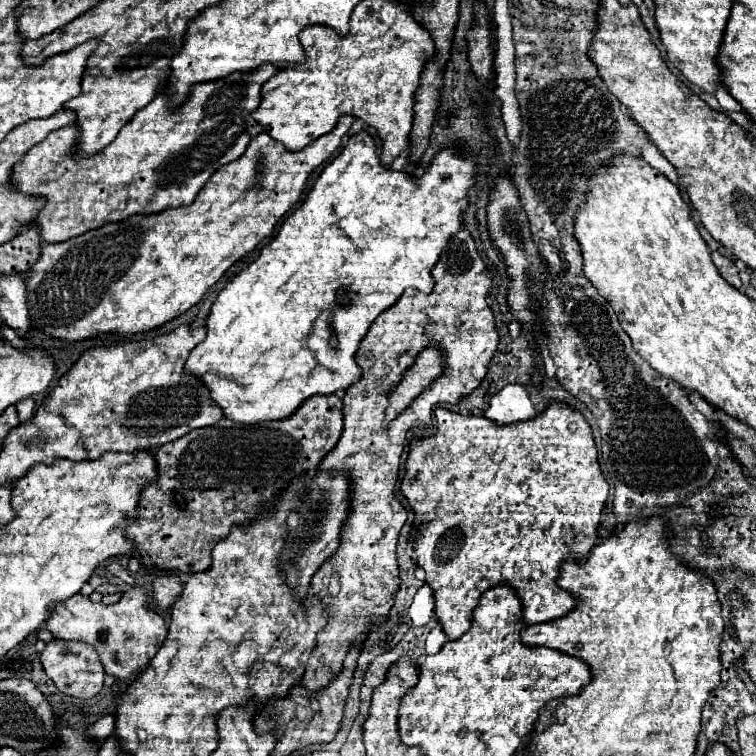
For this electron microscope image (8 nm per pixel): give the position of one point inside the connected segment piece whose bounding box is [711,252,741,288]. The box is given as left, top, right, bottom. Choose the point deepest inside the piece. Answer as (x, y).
(728, 270)

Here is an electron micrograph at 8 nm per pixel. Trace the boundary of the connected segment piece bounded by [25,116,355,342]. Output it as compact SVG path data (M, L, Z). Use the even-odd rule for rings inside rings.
M341 116L329 134L323 134L299 152L287 150L267 132L261 132L251 140L241 158L225 164L207 180L193 204L169 208L159 214L135 214L129 220L105 224L65 242L43 242L41 258L31 266L31 276L25 278L31 326L43 330L47 336L73 342L103 332L131 336L177 318L197 304L231 264L249 254L273 232L277 220L299 200L311 172L339 150L353 120L353 116Z

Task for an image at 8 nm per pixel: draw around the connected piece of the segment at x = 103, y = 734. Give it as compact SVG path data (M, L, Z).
M105 714L89 728L89 736L101 744L107 736L113 734L113 724L115 724L115 714Z

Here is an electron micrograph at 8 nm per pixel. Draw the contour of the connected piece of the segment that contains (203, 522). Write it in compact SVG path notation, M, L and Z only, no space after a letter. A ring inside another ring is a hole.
M335 394L311 396L291 418L261 424L239 424L223 418L205 430L191 430L187 436L163 444L163 448L155 452L159 478L141 492L137 522L127 526L127 536L135 540L135 550L143 558L143 564L151 570L167 568L183 574L207 570L211 566L213 546L229 534L233 524L253 520L259 504L269 504L273 494L281 492L293 478L313 472L323 456L337 444L343 428L341 408L343 404Z

